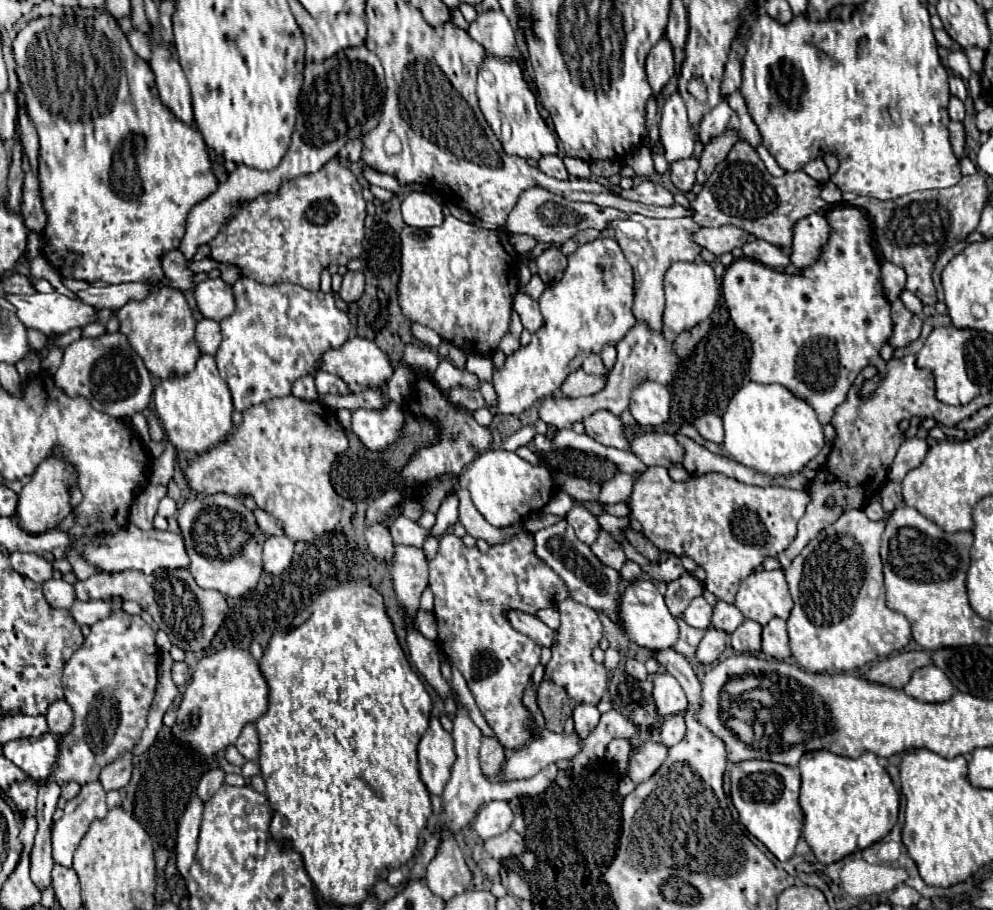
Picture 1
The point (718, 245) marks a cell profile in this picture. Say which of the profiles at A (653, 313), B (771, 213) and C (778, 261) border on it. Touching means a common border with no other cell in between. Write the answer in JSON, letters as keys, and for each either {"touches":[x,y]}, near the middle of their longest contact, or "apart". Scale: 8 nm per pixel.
{"A":{"touches":[693,240]},"B":{"touches":[742,229]},"C":{"touches":[744,244]}}

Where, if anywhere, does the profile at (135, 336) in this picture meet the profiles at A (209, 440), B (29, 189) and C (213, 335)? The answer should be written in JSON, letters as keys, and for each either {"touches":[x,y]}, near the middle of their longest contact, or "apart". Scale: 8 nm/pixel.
{"A":{"touches":[183,374]},"B":"apart","C":{"touches":[195,340]}}

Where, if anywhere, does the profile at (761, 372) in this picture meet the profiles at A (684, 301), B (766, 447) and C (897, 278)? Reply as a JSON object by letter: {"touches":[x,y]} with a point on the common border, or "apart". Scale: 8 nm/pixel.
{"A":{"touches":[720,291]},"B":{"touches":[792,394]},"C":{"touches":[882,283]}}

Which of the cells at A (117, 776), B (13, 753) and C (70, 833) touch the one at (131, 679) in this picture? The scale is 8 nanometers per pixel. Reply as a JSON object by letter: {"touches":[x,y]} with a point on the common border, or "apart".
{"A":{"touches":[111,762]},"B":{"touches":[57,757]},"C":{"touches":[51,848]}}

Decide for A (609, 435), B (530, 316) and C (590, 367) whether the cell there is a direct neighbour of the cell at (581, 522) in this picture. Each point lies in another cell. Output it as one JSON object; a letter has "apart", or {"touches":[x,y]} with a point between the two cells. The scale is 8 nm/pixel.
{"A":"apart","B":"apart","C":"apart"}

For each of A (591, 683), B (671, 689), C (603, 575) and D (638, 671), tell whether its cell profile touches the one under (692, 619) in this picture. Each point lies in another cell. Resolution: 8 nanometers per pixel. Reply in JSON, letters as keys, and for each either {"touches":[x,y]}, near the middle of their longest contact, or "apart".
{"A":"apart","B":"apart","C":"apart","D":"apart"}

